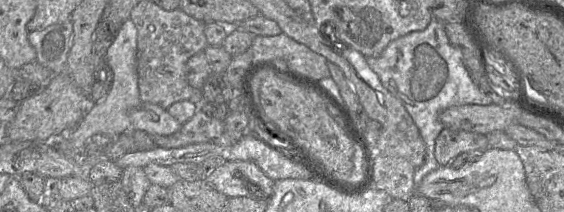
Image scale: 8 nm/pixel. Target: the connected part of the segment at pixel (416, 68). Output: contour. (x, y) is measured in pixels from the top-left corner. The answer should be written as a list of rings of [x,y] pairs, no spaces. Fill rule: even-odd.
[[[433,17],[424,30],[410,32],[393,40],[379,57],[366,58],[383,87],[401,100],[425,142],[425,161],[414,173],[415,193],[422,179],[441,166],[434,155],[436,138],[444,129],[439,119],[440,113],[455,105],[493,103],[471,79],[463,64],[463,55],[450,43],[444,26],[445,23]]]

